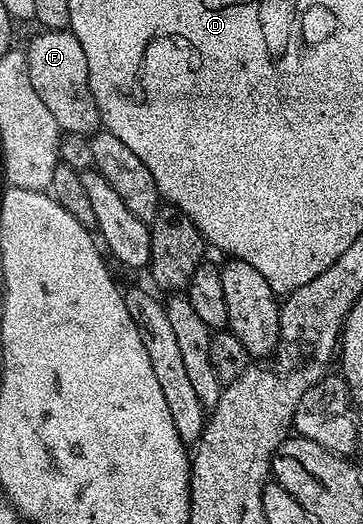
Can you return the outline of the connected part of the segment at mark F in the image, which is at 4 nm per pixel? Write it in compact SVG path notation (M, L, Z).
M71 30L37 31L37 36L26 45L31 85L44 105L54 114L61 133L73 132L87 137L101 127L98 106L88 85L88 67L82 42Z

